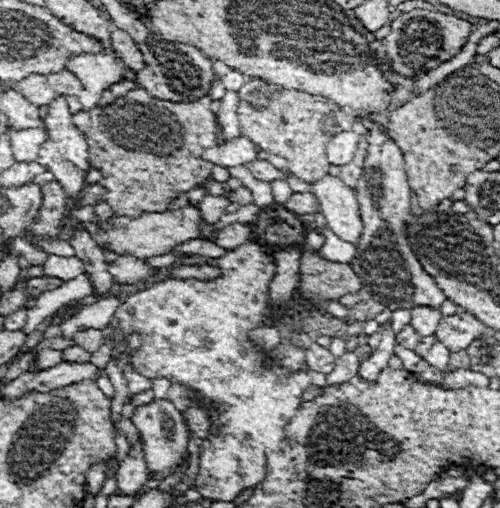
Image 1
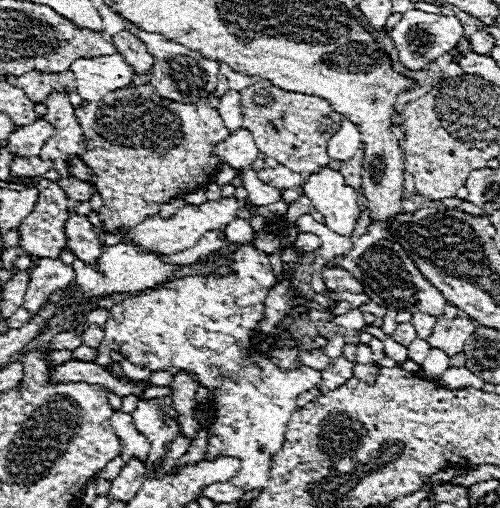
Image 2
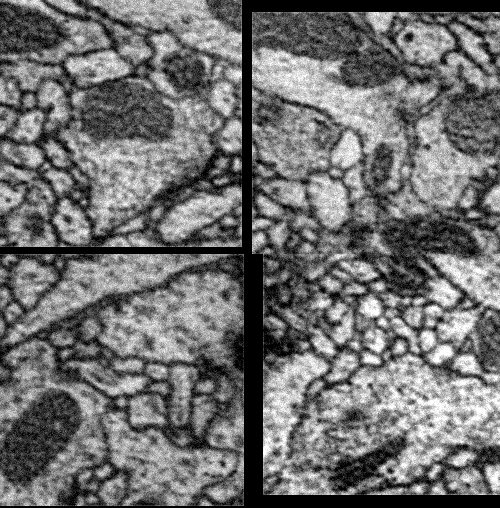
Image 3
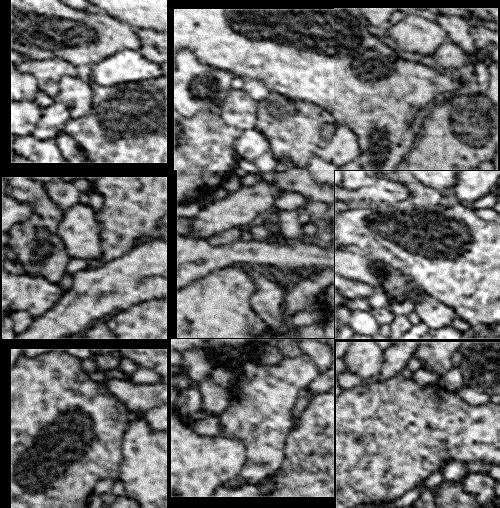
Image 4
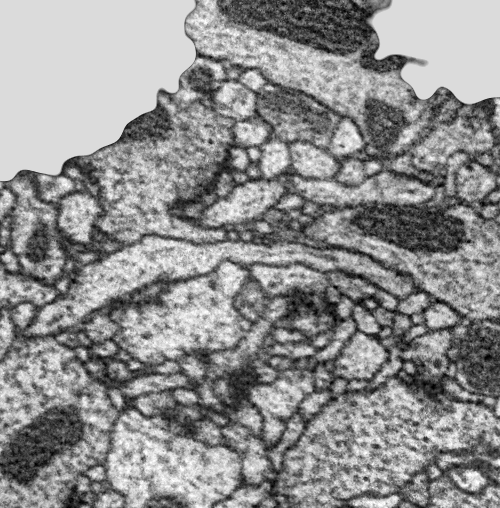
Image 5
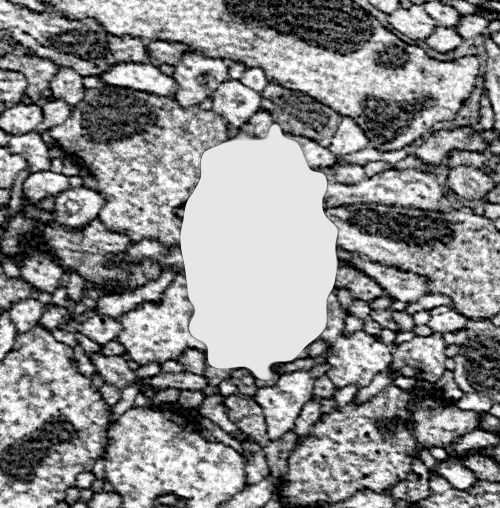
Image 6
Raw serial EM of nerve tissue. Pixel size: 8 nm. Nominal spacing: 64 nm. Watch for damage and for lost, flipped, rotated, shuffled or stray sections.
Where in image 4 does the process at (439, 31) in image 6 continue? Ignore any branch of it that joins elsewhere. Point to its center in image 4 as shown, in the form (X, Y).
(449, 55)

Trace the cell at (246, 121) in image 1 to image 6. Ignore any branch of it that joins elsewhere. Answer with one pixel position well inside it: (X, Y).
(294, 112)

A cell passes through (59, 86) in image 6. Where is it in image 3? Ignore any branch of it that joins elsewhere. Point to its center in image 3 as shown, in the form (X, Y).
(51, 96)

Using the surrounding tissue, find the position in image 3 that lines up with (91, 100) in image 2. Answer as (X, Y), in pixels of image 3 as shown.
(82, 93)

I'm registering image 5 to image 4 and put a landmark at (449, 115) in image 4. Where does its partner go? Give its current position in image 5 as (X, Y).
(452, 108)

